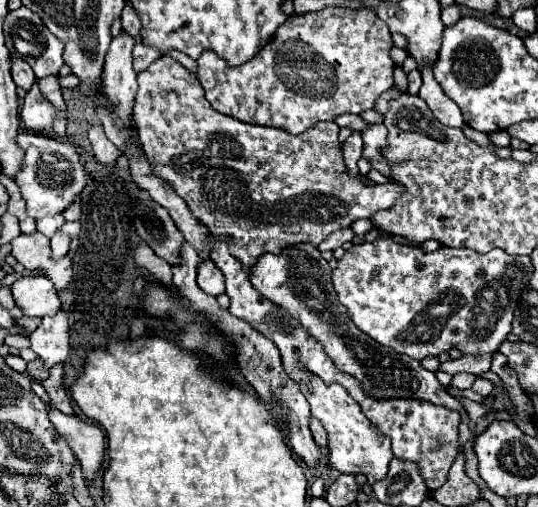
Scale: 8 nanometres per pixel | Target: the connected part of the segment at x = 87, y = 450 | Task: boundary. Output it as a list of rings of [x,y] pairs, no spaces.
[[[47,406],[47,412],[55,430],[67,440],[69,448],[79,458],[83,476],[89,480],[95,478],[105,456],[105,438],[101,428],[95,422],[87,422],[75,414],[59,414],[55,406]]]

